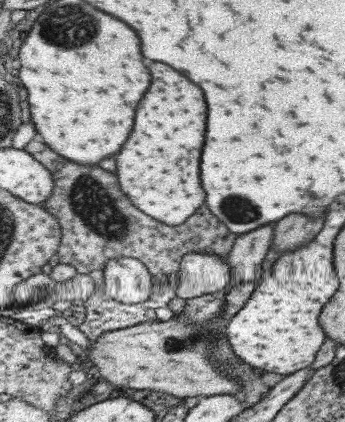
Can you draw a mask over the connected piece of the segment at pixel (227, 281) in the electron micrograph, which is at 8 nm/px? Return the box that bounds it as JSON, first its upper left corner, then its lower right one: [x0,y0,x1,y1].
[177,253,232,300]

